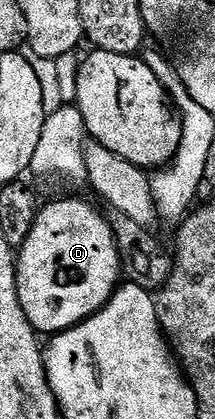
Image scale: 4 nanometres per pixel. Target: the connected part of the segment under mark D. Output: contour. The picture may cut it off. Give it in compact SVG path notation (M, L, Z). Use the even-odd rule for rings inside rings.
M52 201L49 205L45 204L40 210L40 214L36 216L34 227L30 227L30 235L26 235L26 243L21 245L18 250L18 260L16 262L16 278L18 279L18 299L22 299L22 311L26 311L26 319L30 319L30 323L41 334L55 335L70 329L74 325L79 325L87 317L93 317L99 309L112 298L118 286L121 284L122 278L122 262L120 260L120 248L116 242L116 237L112 234L112 227L107 216L103 217L94 206L88 201Z

